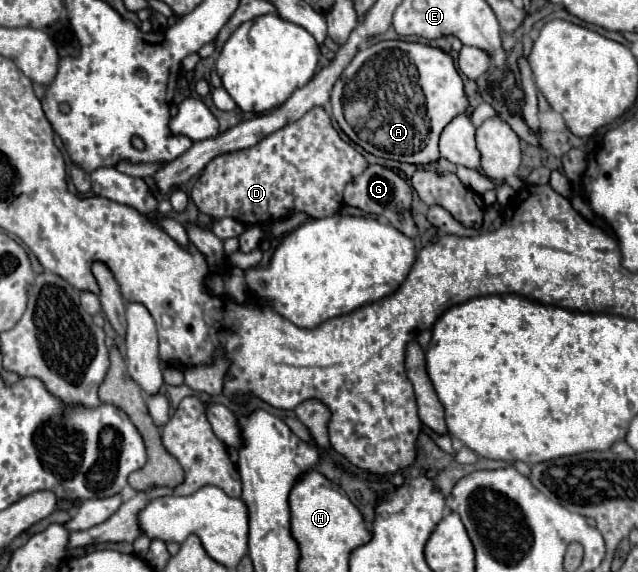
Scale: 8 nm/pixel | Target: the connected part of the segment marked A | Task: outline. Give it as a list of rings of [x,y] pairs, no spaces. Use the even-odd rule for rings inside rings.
[[[379,41],[361,49],[341,73],[331,91],[331,111],[343,133],[371,155],[425,165],[439,159],[439,135],[453,117],[467,111],[467,97],[453,59],[441,49],[407,41]]]

